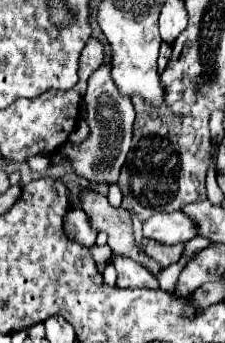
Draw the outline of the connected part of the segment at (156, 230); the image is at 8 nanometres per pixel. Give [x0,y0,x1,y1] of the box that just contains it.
[143,213,197,243]

